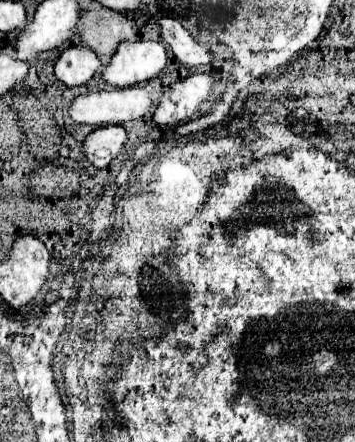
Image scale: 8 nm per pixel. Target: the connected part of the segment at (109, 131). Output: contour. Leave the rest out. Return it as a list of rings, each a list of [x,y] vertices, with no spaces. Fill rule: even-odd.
[[[121,125],[95,129],[85,139],[85,155],[95,167],[107,167],[127,143],[127,131]]]

